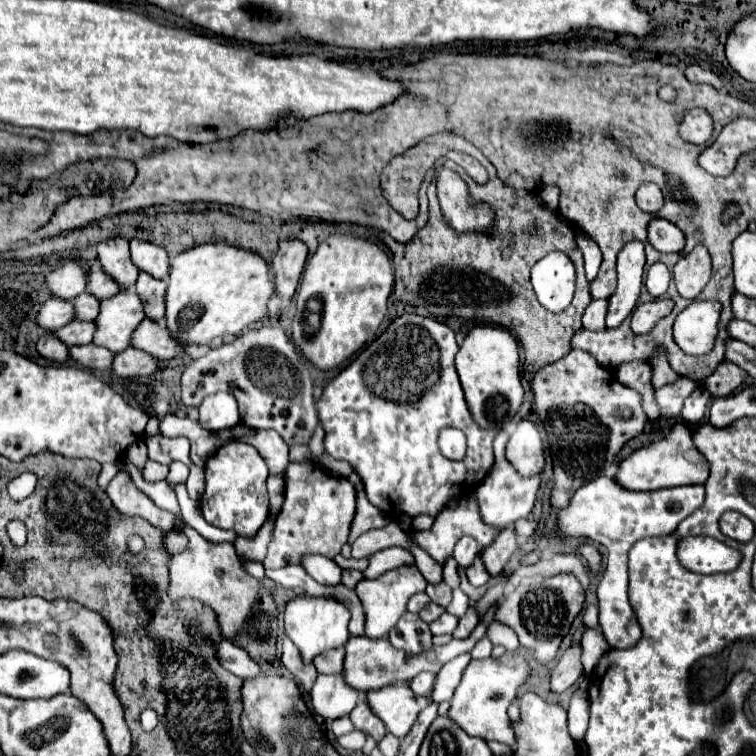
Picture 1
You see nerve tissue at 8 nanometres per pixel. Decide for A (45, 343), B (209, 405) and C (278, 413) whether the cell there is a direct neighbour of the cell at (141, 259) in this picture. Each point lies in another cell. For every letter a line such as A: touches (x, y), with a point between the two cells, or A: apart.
A: apart
B: apart
C: apart

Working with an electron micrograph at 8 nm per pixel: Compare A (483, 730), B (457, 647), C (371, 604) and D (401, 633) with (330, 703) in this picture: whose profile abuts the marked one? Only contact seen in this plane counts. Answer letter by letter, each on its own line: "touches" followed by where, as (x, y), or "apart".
A: apart
B: touches (350, 684)
C: apart
D: apart

